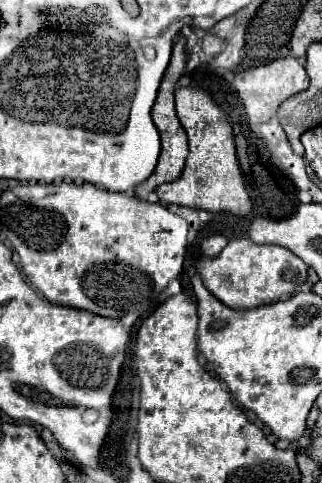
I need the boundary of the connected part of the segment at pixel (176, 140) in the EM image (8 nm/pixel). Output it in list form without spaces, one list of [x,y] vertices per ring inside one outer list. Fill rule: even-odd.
[[[178,37],[176,43],[174,43],[174,49],[172,49],[172,59],[170,59],[170,65],[164,73],[164,79],[162,79],[162,85],[160,85],[160,91],[158,91],[158,97],[156,97],[156,103],[152,107],[152,119],[154,119],[154,125],[158,127],[160,131],[160,143],[162,143],[162,151],[160,151],[160,157],[158,157],[158,165],[152,173],[152,177],[148,177],[148,181],[140,183],[136,187],[136,197],[140,199],[146,199],[146,195],[150,191],[154,191],[158,185],[162,183],[170,183],[174,179],[180,177],[182,169],[184,169],[184,161],[186,161],[186,153],[188,153],[188,139],[186,139],[186,131],[184,127],[180,125],[178,121],[178,115],[176,115],[176,109],[174,109],[174,89],[176,89],[176,83],[178,79],[182,77],[184,73],[184,65],[186,65],[186,39],[184,37]]]

